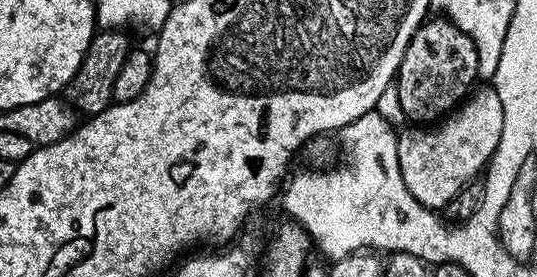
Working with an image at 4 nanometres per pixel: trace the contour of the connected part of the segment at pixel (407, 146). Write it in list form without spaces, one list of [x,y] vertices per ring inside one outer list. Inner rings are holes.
[[[491,86],[478,87],[460,106],[432,126],[409,126],[397,137],[399,170],[407,190],[424,208],[444,209],[455,194],[492,160],[503,134],[503,102]]]

